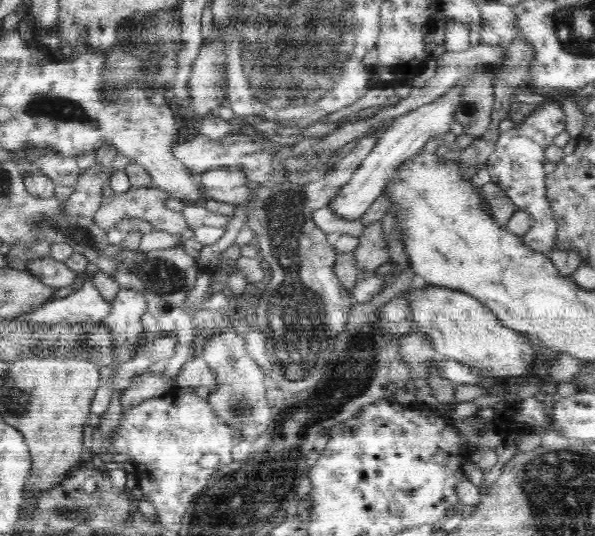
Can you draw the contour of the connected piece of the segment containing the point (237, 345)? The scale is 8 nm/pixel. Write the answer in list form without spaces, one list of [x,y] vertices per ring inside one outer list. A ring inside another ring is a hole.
[[[235,328],[211,336],[203,344],[202,357],[216,380],[216,389],[205,392],[207,405],[225,424],[234,431],[239,430],[240,439],[254,442],[266,432],[272,420],[272,408],[267,402],[265,393],[270,384],[265,378],[263,369],[257,365],[257,361],[247,354],[245,337],[240,336]]]

